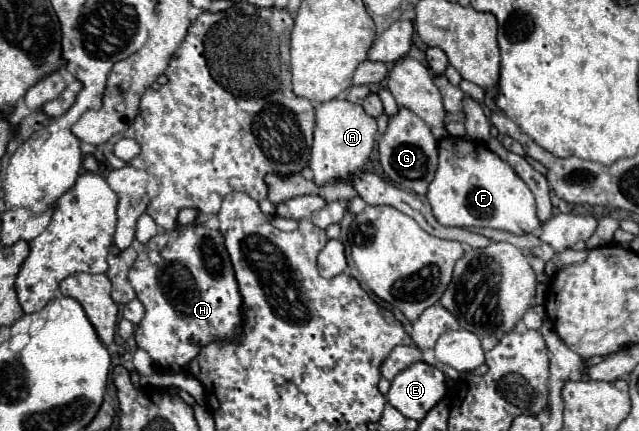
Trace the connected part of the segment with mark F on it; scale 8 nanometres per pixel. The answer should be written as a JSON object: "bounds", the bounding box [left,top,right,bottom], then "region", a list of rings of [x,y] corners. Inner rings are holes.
{"bounds":[427,135,539,235],"region":[[[447,135],[439,141],[439,167],[427,199],[435,219],[445,227],[493,227],[515,235],[533,233],[539,227],[535,197],[527,183],[485,143],[465,137]]]}

